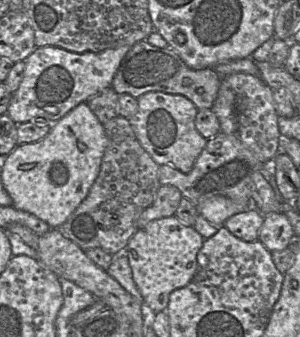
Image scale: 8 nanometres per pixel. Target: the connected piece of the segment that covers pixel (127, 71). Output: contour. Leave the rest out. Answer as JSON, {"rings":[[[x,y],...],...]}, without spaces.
{"rings":[[[142,40],[133,45],[116,72],[112,88],[118,94],[130,94],[135,98],[159,91],[187,97],[197,109],[210,109],[217,97],[222,77],[214,68],[192,69],[170,47],[160,48]]]}

